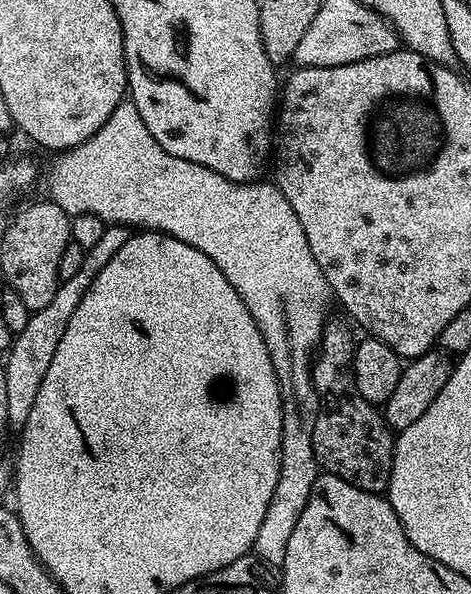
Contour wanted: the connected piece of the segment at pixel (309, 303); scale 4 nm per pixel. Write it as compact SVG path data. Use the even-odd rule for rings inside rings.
M123 97L120 105L112 109L112 117L108 117L108 121L104 121L88 141L55 154L51 159L54 160L50 168L44 171L46 191L50 194L47 196L49 202L60 205L66 215L95 215L108 225L124 223L131 229L161 231L163 235L176 237L184 241L184 245L200 249L204 257L212 260L216 269L228 277L232 289L240 293L240 301L248 305L248 313L252 313L252 321L256 321L256 329L260 329L264 345L268 345L268 357L272 357L272 369L282 394L280 477L276 481L276 493L272 493L272 501L268 501L268 509L264 512L264 522L256 532L252 551L267 565L282 564L292 529L296 529L296 521L300 521L300 513L304 513L304 505L308 505L308 493L312 493L312 485L320 474L316 453L312 449L312 429L316 429L320 401L310 376L310 364L328 322L326 310L332 304L330 286L320 265L316 265L316 257L312 257L312 249L308 249L308 237L304 237L300 217L296 217L292 205L288 205L288 197L284 197L273 182L228 181L228 177L196 161L172 157L172 153L165 151L156 137L148 133L140 109L136 109L134 100L129 97Z

